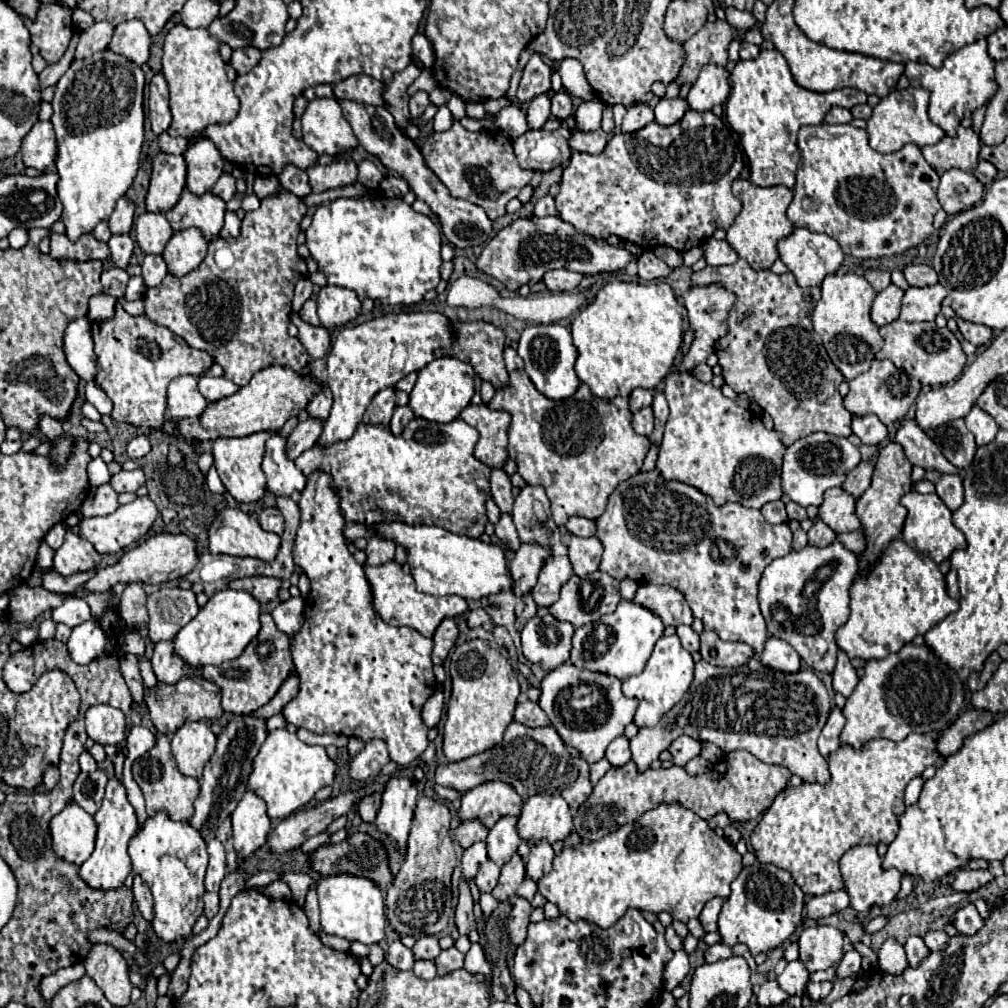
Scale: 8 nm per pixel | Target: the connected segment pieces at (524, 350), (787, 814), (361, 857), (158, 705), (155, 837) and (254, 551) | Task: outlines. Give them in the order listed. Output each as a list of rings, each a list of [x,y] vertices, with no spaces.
[[[538,324],[528,326],[518,342],[518,354],[526,364],[526,374],[532,378],[534,386],[552,400],[564,400],[570,398],[578,386],[580,380],[574,370],[574,362],[578,358],[578,350],[572,342],[572,334],[562,324]]]
[[[910,734],[902,742],[892,740],[870,740],[864,744],[862,752],[850,746],[838,748],[830,754],[828,764],[832,778],[826,786],[822,784],[802,784],[798,788],[786,786],[766,810],[762,820],[752,832],[752,848],[762,864],[774,864],[792,874],[804,894],[818,896],[830,890],[844,888],[844,880],[838,868],[838,860],[844,852],[858,844],[890,844],[898,834],[898,816],[904,812],[904,788],[914,778],[920,776],[928,766],[938,760],[936,742],[924,734]]]
[[[352,832],[340,844],[318,846],[316,852],[310,856],[310,868],[314,872],[318,872],[322,878],[332,876],[332,874],[352,874],[352,876],[372,878],[372,882],[376,882],[380,886],[380,890],[386,890],[392,884],[392,874],[390,874],[390,866],[388,866],[388,854],[386,854],[382,842],[372,838],[370,834],[364,834],[364,832]]]
[[[196,676],[182,678],[176,686],[158,682],[158,686],[154,690],[146,688],[146,704],[148,704],[148,710],[150,710],[150,716],[152,716],[156,730],[164,732],[168,738],[186,720],[200,720],[200,718],[218,720],[224,714],[224,710],[220,706],[220,688],[212,682],[208,682],[204,678],[196,678]]]
[[[158,812],[138,830],[128,852],[134,872],[142,876],[154,896],[154,918],[150,924],[156,936],[164,942],[190,938],[190,930],[202,914],[204,872],[208,866],[208,852],[200,832],[186,822],[174,822],[164,812]]]
[[[224,508],[216,514],[212,524],[208,526],[208,550],[212,554],[230,554],[230,556],[252,556],[260,560],[274,560],[280,548],[280,536],[272,532],[264,532],[256,518],[242,512],[240,508]]]

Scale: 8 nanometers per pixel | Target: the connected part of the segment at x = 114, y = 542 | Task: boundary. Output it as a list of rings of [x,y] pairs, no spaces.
[[[136,498],[130,504],[118,506],[116,512],[112,512],[108,516],[94,516],[94,518],[82,520],[80,522],[80,538],[88,540],[100,554],[116,554],[122,548],[140,540],[150,530],[150,526],[154,524],[156,518],[158,518],[156,504],[150,498]]]

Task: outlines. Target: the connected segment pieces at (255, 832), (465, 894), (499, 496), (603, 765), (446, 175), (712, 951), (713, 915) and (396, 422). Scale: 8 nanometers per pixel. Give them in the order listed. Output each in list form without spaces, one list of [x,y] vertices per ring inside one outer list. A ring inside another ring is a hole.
[[[246,792],[232,812],[234,826],[234,850],[238,860],[248,860],[260,846],[266,844],[270,832],[270,818],[266,814],[266,804],[254,792]]]
[[[466,880],[460,882],[460,898],[458,898],[458,906],[456,906],[456,928],[462,936],[468,936],[470,928],[474,926],[474,912],[472,912],[474,900],[470,894],[470,886]]]
[[[494,468],[492,476],[490,476],[490,484],[492,484],[492,498],[498,504],[498,508],[504,514],[510,514],[514,496],[512,496],[512,484],[510,484],[510,478],[506,476],[506,472],[500,468]]]
[[[606,758],[600,760],[600,762],[594,762],[594,764],[590,766],[590,782],[596,784],[596,782],[606,774],[606,770],[610,770],[610,764],[608,764]]]
[[[454,122],[446,132],[434,132],[422,146],[426,164],[446,184],[454,198],[468,200],[486,210],[490,220],[506,214],[506,204],[530,182],[532,170],[522,170],[516,162],[512,144],[500,132],[470,132]]]
[[[714,944],[714,946],[710,946],[708,948],[708,952],[706,952],[706,962],[718,962],[718,960],[724,960],[724,958],[730,958],[732,956],[732,950],[728,948],[728,946],[724,946],[724,944]]]
[[[712,898],[712,900],[708,900],[708,902],[704,904],[698,920],[700,920],[700,924],[702,924],[702,928],[704,928],[706,932],[716,932],[716,930],[718,930],[716,920],[718,920],[718,914],[720,914],[722,904],[724,904],[724,898]]]
[[[398,406],[394,410],[394,416],[392,416],[392,422],[390,422],[390,430],[392,434],[400,434],[404,430],[404,426],[414,418],[410,406]]]

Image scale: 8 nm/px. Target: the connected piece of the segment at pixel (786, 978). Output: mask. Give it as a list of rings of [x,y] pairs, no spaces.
[[[794,960],[794,962],[788,962],[786,968],[784,968],[784,972],[776,976],[776,982],[790,996],[794,996],[794,994],[802,996],[802,994],[806,994],[808,978],[810,978],[810,974],[804,968],[804,964],[800,960]]]

